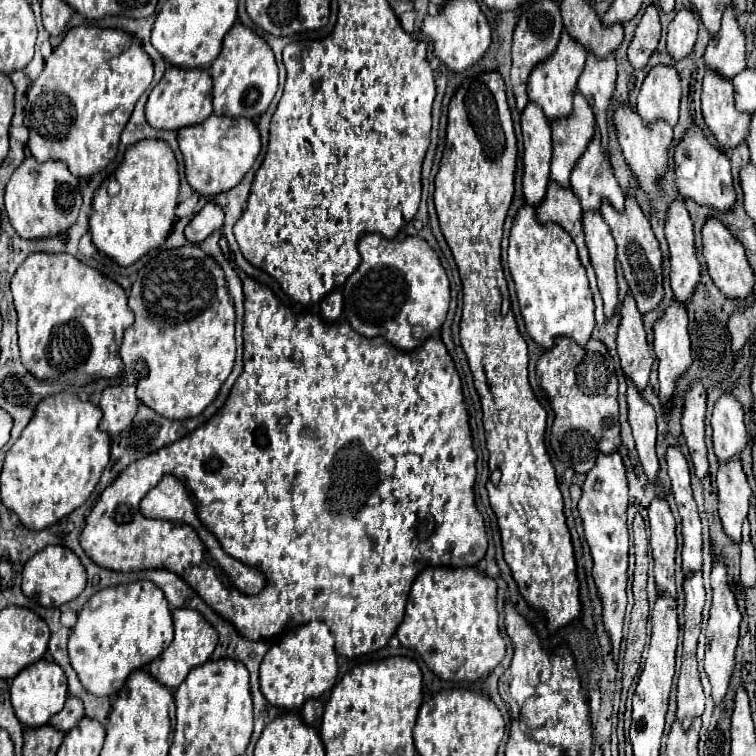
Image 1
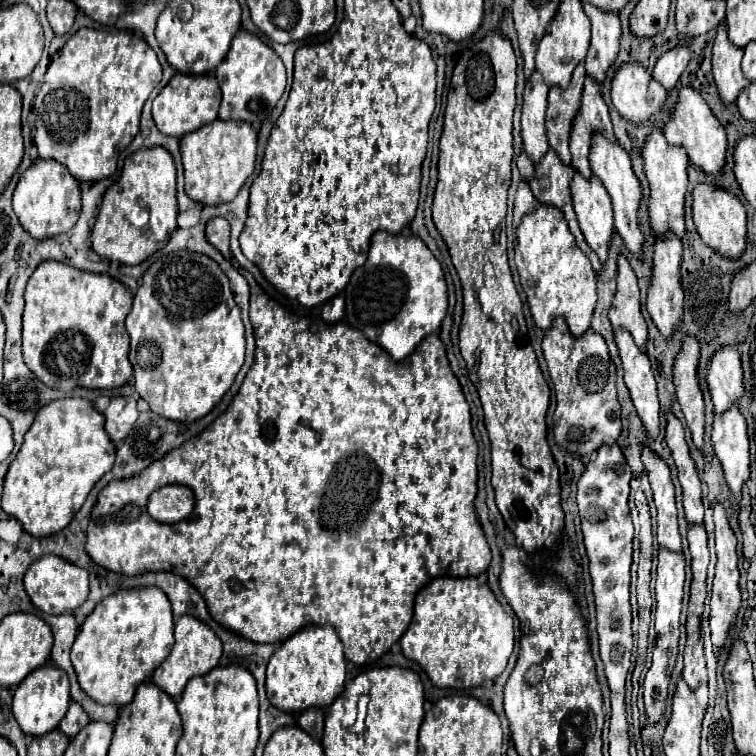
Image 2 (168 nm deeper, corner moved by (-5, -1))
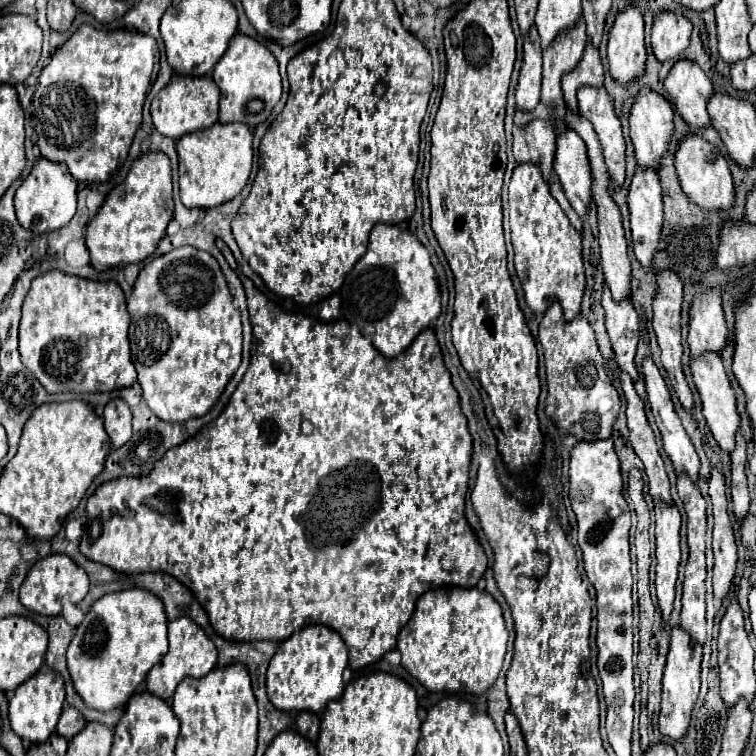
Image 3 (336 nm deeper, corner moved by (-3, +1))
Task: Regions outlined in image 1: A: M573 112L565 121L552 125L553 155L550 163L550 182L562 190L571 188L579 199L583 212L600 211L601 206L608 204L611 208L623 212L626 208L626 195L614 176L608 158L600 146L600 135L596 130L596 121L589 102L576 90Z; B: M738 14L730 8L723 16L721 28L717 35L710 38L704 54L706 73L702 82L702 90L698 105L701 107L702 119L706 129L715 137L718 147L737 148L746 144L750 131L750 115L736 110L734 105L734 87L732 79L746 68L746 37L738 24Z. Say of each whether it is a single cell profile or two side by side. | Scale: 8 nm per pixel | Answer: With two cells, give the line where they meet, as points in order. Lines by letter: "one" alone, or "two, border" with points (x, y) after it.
A: two, border (597, 131), (570, 172), (570, 187)
B: two, border (706, 70), (712, 70), (717, 75), (731, 81)

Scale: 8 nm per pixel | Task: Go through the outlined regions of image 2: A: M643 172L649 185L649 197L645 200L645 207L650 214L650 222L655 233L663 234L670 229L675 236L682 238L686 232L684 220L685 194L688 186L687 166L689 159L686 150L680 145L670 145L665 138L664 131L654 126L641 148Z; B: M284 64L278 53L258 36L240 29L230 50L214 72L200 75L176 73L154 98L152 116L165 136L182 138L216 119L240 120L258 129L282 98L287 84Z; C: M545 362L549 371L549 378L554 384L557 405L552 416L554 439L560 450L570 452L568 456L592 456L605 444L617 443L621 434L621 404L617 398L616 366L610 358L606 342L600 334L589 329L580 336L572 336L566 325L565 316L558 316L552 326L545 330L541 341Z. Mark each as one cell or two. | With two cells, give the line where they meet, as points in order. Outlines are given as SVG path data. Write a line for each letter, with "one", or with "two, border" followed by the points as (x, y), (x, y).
A: one
B: two, border (214, 72), (213, 74), (221, 94), (218, 106), (219, 118)
C: one

